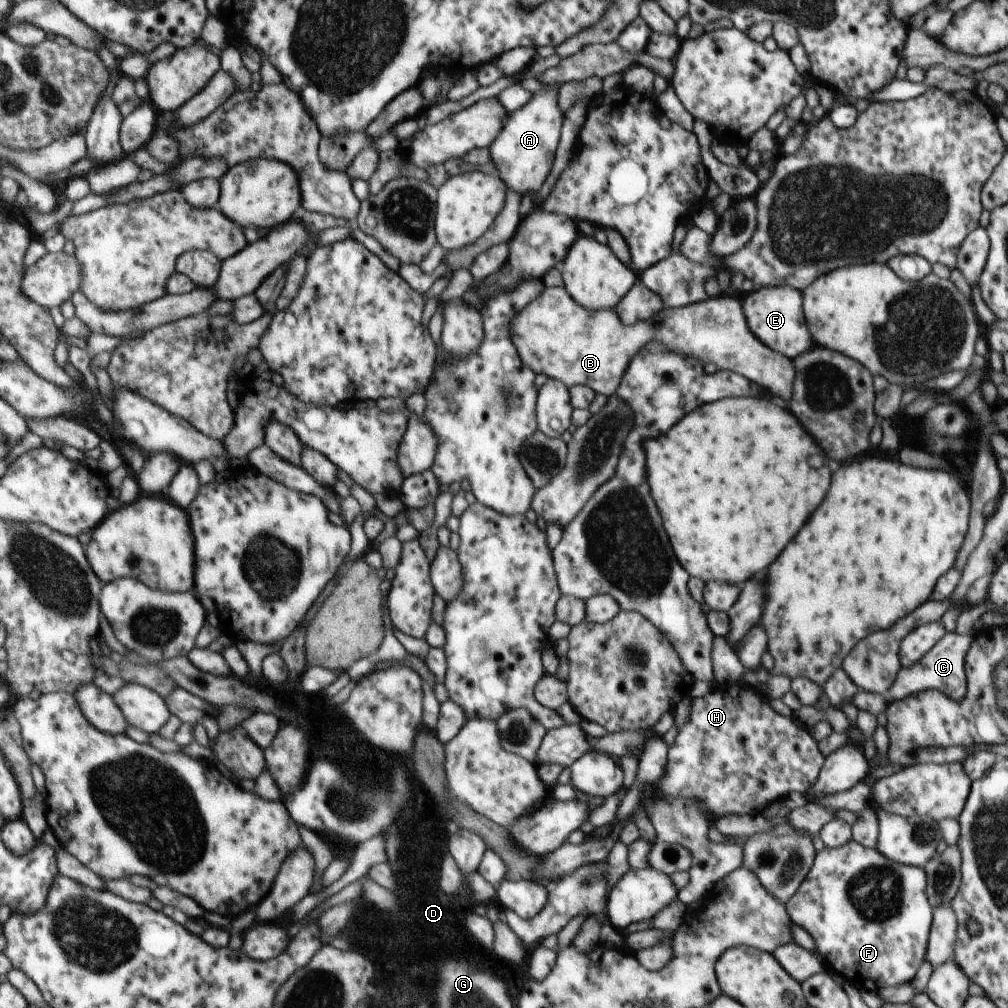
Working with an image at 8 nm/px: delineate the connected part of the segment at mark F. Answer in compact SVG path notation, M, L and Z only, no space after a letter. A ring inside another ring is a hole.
M852 840L838 848L824 847L815 854L806 878L786 902L792 923L805 928L814 938L825 971L836 972L858 990L877 992L882 988L910 983L926 960L928 932L934 910L926 898L924 869L900 864Z

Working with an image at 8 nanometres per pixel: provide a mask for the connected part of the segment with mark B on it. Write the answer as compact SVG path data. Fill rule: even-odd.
M544 286L540 296L512 318L510 336L523 363L532 372L563 381L568 388L586 385L608 397L618 391L631 360L652 343L696 358L702 364L716 364L719 370L740 373L756 384L764 384L764 388L772 388L772 392L786 402L792 396L792 359L768 348L751 331L744 308L736 298L730 298L730 294L700 304L667 308L648 320L624 326L614 310L588 310L564 287Z

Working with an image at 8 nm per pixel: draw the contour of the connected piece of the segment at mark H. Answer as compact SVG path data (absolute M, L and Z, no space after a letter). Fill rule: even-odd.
M742 686L736 691L722 692L715 689L706 696L692 699L690 718L669 747L666 774L656 782L654 790L660 796L666 794L668 798L684 798L698 804L711 824L712 820L726 814L760 815L770 802L789 792L805 795L819 779L824 763L810 732L804 730L796 718L778 714L755 688Z

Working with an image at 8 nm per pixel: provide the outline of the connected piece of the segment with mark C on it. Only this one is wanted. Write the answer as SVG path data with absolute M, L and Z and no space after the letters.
M947 632L944 638L936 643L918 663L910 668L901 668L892 684L890 699L904 700L908 696L916 695L920 691L936 689L948 694L952 700L960 702L967 692L966 656L971 650L973 635Z

